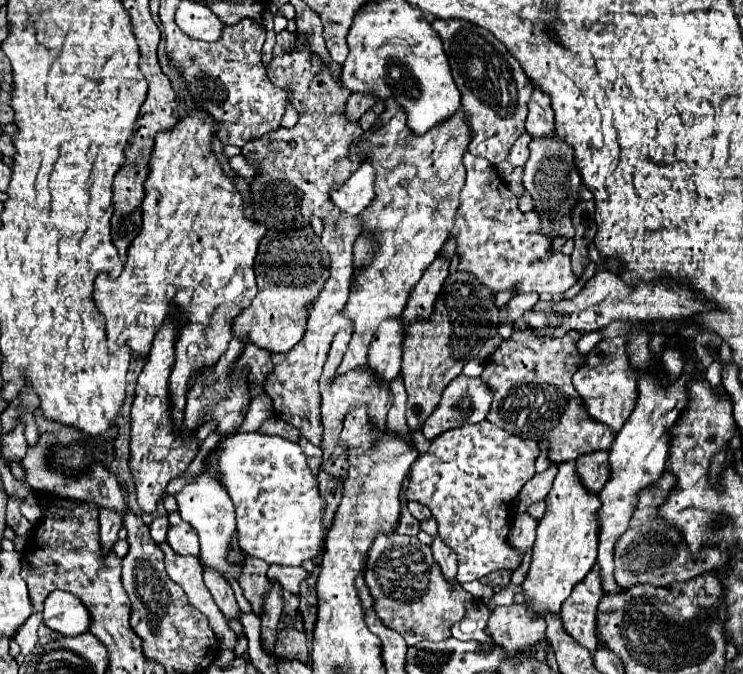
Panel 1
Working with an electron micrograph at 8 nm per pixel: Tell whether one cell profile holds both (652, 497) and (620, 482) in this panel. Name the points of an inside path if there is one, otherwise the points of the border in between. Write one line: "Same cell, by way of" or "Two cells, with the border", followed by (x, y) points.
Two cells, with the border (628, 530), (629, 522), (637, 507), (640, 491), (647, 489), (650, 485), (654, 485), (656, 481), (660, 480), (665, 470), (667, 470)

